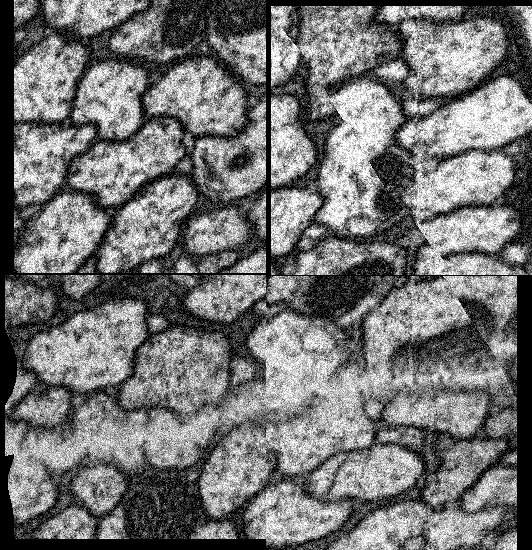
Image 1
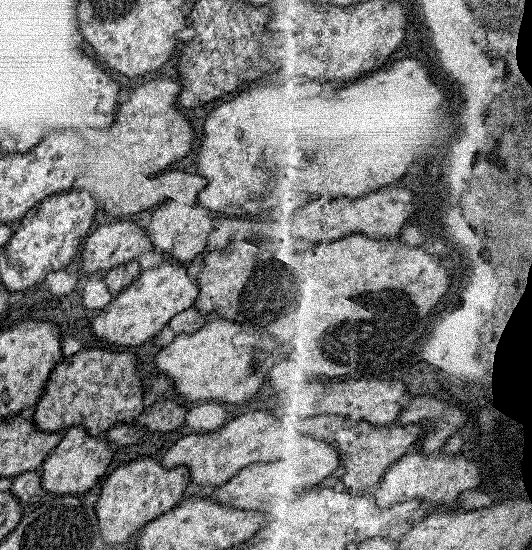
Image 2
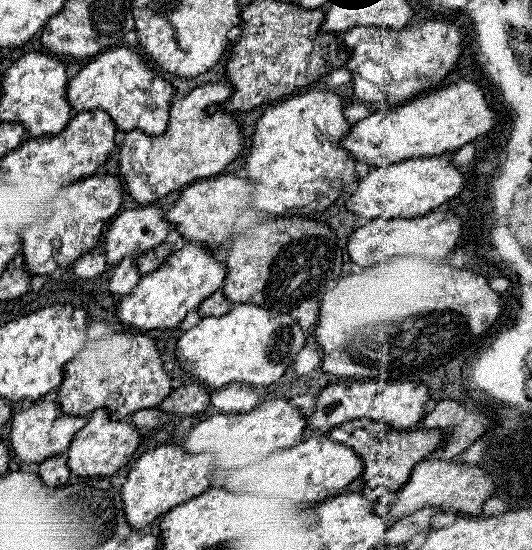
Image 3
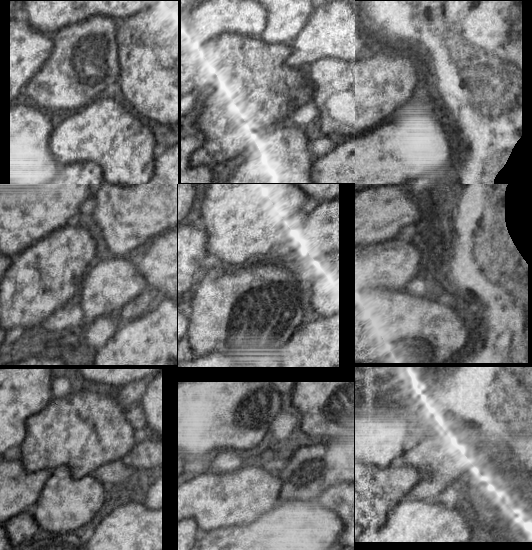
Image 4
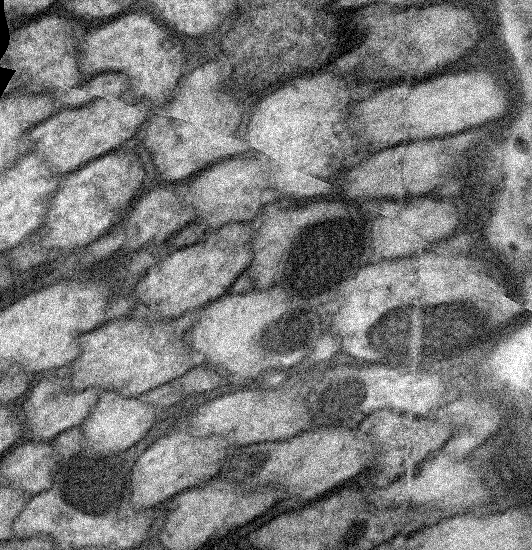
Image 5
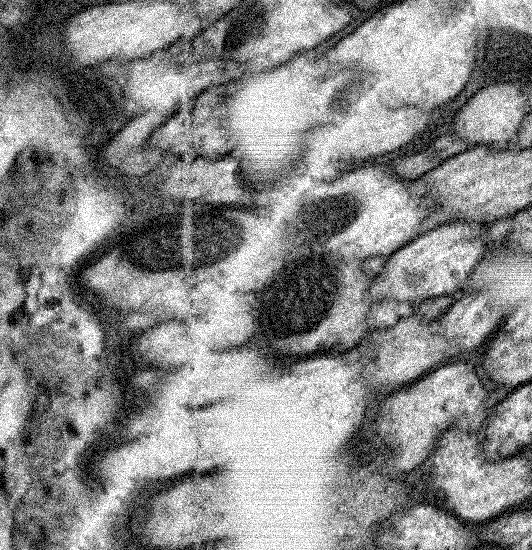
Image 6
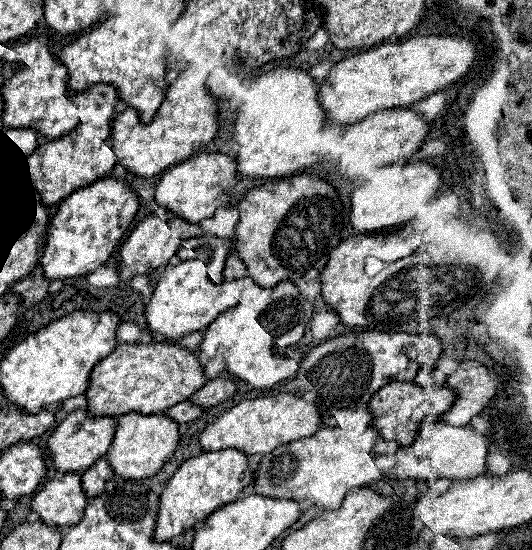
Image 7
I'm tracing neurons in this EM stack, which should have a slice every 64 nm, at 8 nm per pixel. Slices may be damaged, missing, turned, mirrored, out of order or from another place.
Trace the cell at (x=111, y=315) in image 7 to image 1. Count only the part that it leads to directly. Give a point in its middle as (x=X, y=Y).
(x=94, y=351)

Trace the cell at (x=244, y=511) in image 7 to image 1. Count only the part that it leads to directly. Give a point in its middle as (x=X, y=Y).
(x=283, y=516)

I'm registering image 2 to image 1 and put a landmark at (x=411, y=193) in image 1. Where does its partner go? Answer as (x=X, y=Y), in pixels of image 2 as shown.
(x=318, y=173)

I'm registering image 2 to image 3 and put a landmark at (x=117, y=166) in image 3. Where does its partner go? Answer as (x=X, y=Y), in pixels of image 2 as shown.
(x=83, y=187)

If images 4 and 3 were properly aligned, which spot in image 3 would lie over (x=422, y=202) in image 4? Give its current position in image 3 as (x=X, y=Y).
(x=453, y=177)

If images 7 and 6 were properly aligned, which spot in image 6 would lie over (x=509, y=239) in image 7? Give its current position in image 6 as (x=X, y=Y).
(x=83, y=282)

